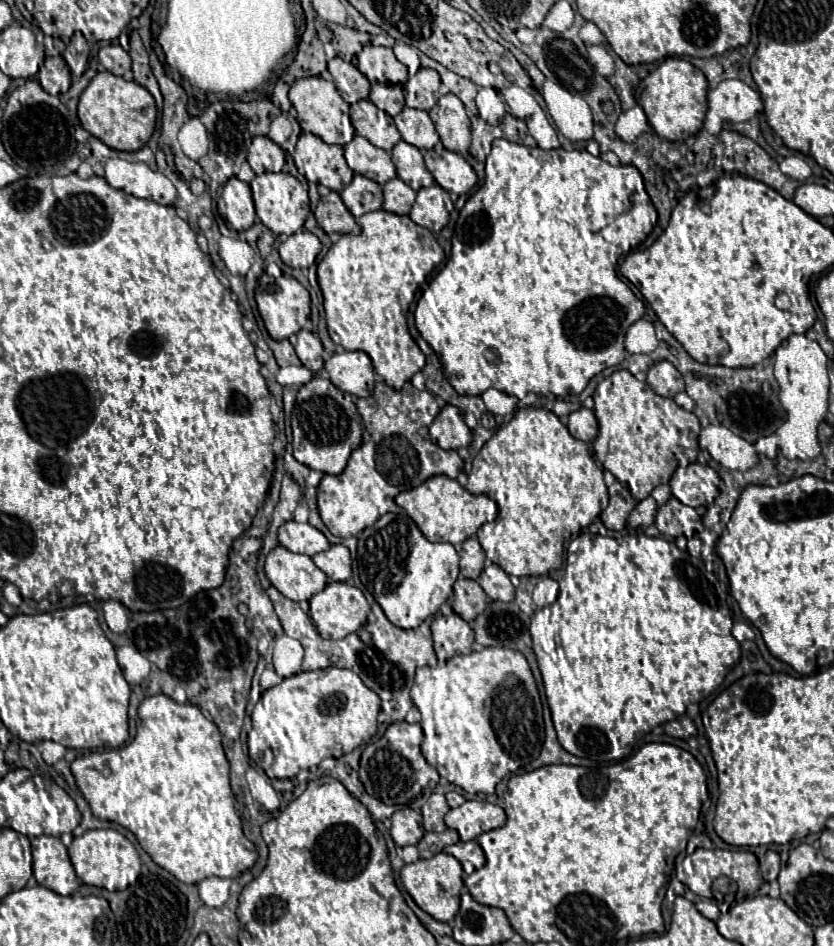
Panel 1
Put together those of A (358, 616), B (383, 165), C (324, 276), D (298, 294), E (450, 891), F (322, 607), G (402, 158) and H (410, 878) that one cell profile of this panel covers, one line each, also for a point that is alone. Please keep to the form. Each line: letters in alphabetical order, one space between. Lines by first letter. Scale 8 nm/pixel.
A F
B
C
D
E H
G

